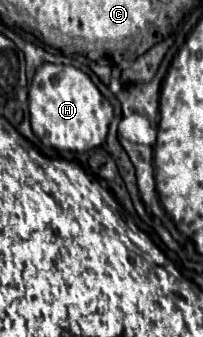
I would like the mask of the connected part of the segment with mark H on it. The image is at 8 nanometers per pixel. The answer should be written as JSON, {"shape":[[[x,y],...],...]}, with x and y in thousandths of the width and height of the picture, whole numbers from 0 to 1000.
{"shape":[[[197,193],[148,246],[138,306],[158,383],[236,436],[286,448],[443,448],[522,418],[552,312],[502,288],[453,234],[355,193]]]}

